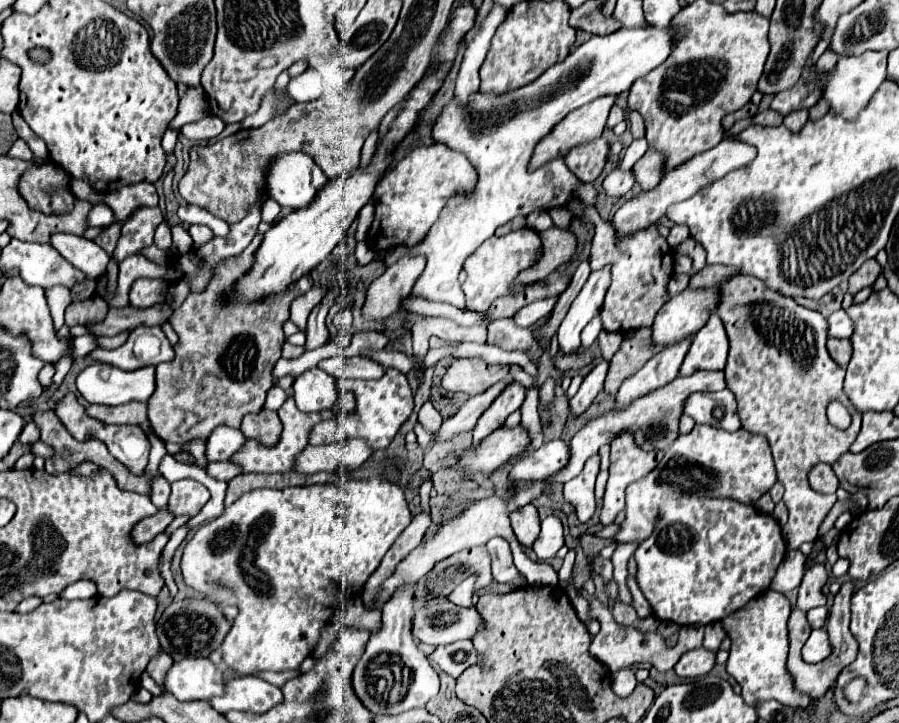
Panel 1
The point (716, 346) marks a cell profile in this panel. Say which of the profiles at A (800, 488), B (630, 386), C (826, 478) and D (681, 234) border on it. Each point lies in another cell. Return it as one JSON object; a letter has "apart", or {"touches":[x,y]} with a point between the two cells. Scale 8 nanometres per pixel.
{"A":{"touches":[726,335]},"B":{"touches":[684,356]},"C":"apart","D":"apart"}

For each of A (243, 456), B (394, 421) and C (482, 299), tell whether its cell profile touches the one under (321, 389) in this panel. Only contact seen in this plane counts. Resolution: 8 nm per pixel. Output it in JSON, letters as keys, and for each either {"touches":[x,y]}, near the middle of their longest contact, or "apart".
{"A":{"touches":[305,411]},"B":{"touches":[337,388]},"C":"apart"}

